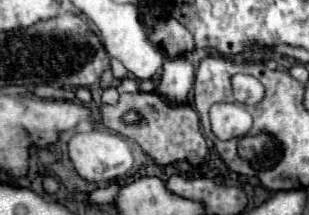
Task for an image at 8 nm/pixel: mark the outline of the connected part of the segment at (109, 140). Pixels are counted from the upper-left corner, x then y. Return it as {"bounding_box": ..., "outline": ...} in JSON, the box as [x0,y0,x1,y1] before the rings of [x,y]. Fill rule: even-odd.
{"bounding_box":[69,131,133,183],"outline":[[[107,131],[77,133],[69,141],[69,157],[77,173],[89,183],[109,181],[107,173],[123,165],[123,175],[133,169],[133,153],[121,135]]]}

